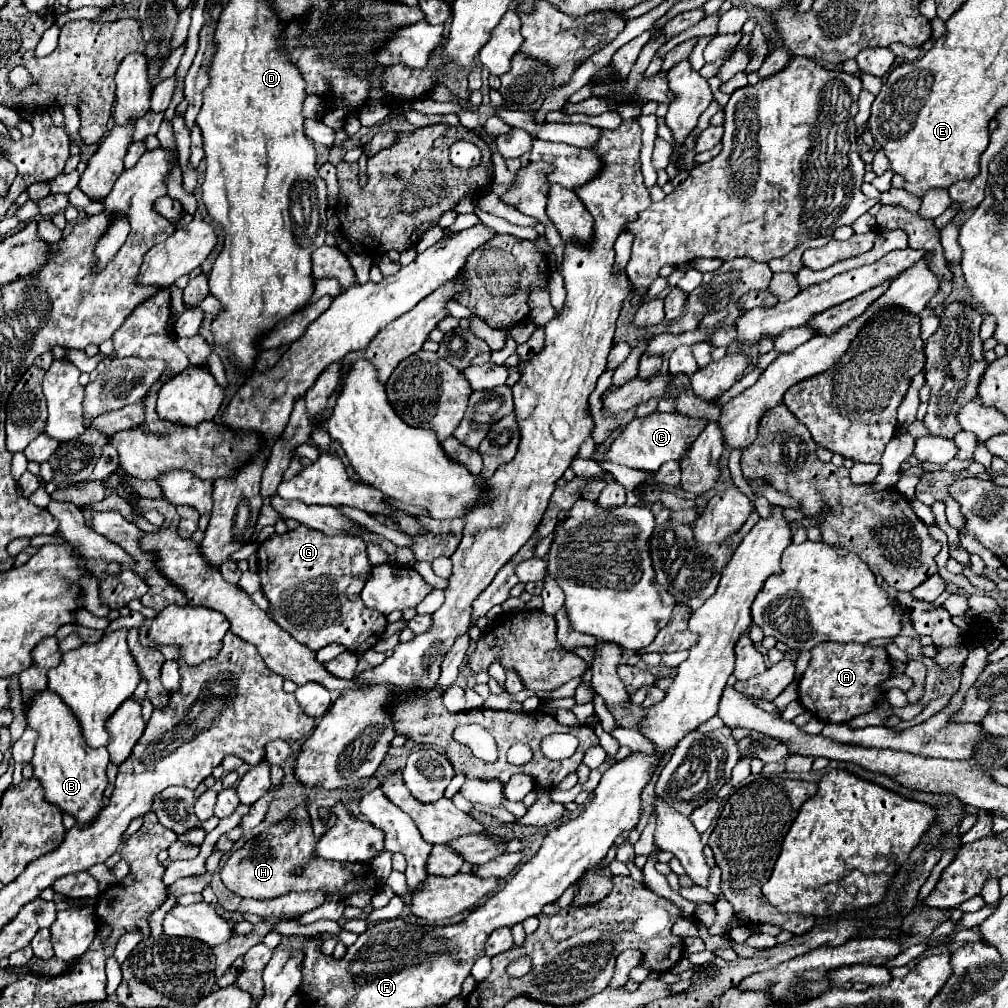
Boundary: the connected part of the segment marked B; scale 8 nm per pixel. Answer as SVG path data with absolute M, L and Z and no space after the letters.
M44 690L42 694L28 704L28 726L34 728L40 736L34 748L34 758L30 760L36 780L40 780L44 798L58 806L64 814L70 814L76 820L76 826L90 826L102 810L102 794L108 786L106 764L110 762L106 748L88 748L82 736L82 730L74 714L64 706L58 694Z

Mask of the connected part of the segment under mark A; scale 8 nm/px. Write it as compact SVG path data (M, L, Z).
M822 642L812 650L812 660L802 674L798 682L798 700L800 704L812 712L812 716L820 718L822 722L834 722L834 724L846 724L858 714L866 714L874 708L876 700L880 698L882 690L880 684L884 684L892 676L892 664L888 660L886 648L874 648L874 646L860 646L860 644L836 644L836 642Z

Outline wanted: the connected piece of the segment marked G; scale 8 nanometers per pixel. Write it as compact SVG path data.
M302 524L286 534L272 534L258 548L258 576L262 580L262 592L270 602L268 616L310 650L320 650L328 644L342 644L350 652L362 654L382 640L388 624L386 616L376 614L376 610L368 610L360 600L360 590L364 588L364 582L368 582L370 572L372 564L368 562L366 542L362 538L326 536L320 530L312 530Z

